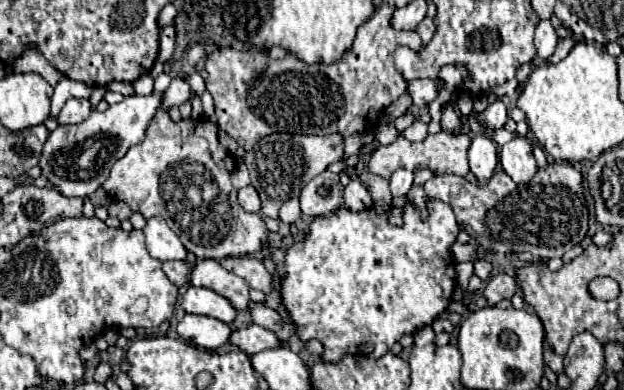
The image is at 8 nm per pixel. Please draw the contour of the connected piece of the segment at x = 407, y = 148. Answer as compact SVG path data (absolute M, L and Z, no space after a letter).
M439 132L437 134L429 134L425 140L421 142L411 142L407 140L403 134L397 138L397 142L387 144L387 146L379 146L371 158L369 158L369 172L383 176L383 178L391 178L391 174L403 166L409 170L417 170L417 168L431 168L435 170L435 174L457 174L457 176L465 176L469 172L469 164L467 164L467 150L471 144L471 136L469 134L449 134L449 132Z

